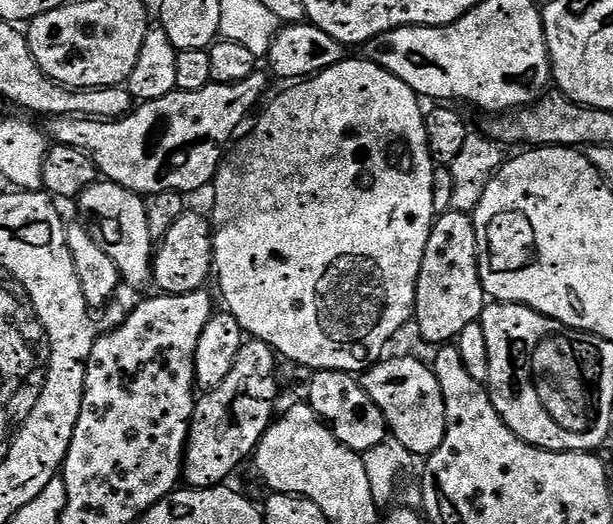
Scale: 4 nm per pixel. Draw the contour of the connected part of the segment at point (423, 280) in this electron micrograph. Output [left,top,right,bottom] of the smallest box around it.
[413,210,484,348]

